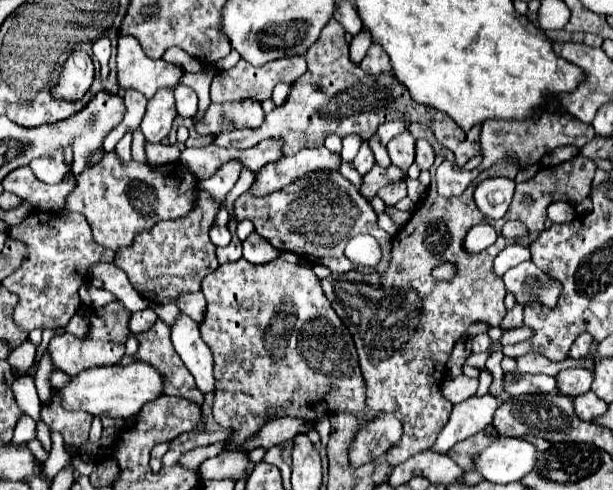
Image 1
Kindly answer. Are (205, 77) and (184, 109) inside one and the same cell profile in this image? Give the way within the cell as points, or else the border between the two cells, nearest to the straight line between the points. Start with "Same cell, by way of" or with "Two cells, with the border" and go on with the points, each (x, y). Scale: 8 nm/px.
Two cells, with the border (179, 84), (183, 84), (189, 86), (190, 88), (193, 88), (196, 91), (196, 94), (198, 95), (199, 110), (194, 117), (191, 117)

